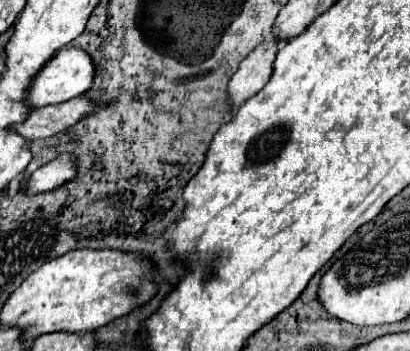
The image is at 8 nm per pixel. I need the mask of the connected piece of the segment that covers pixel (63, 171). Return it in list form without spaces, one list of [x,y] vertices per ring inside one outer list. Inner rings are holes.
[[[62,154],[62,156],[58,156],[58,158],[52,160],[50,164],[42,166],[40,170],[36,170],[36,172],[30,176],[28,192],[30,192],[30,194],[38,194],[38,192],[46,192],[46,190],[58,188],[58,186],[62,186],[64,182],[72,180],[74,174],[76,174],[74,158],[72,158],[70,154]]]

